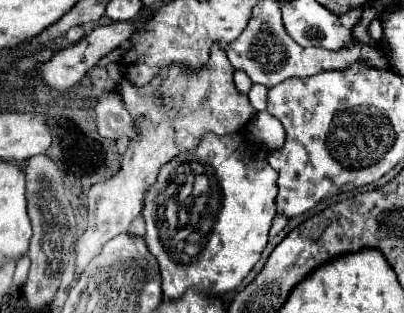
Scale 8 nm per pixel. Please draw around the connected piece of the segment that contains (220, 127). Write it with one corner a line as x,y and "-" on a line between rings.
215,45
211,49
207,67
203,67
199,73
185,73
179,65
169,65
145,87
131,85
127,79
121,81
119,93
127,111
139,125
141,137
129,143
121,159
121,169
113,177
95,183
89,191
89,225
75,243
75,277
85,271
91,259
101,253
109,239
127,233
133,219
141,215
143,197
157,181
159,169
165,163
169,163
179,153
197,149
199,141
207,133
237,133
251,121
255,109
249,103
249,97
237,91
233,83
233,71
235,69
231,67
225,51

